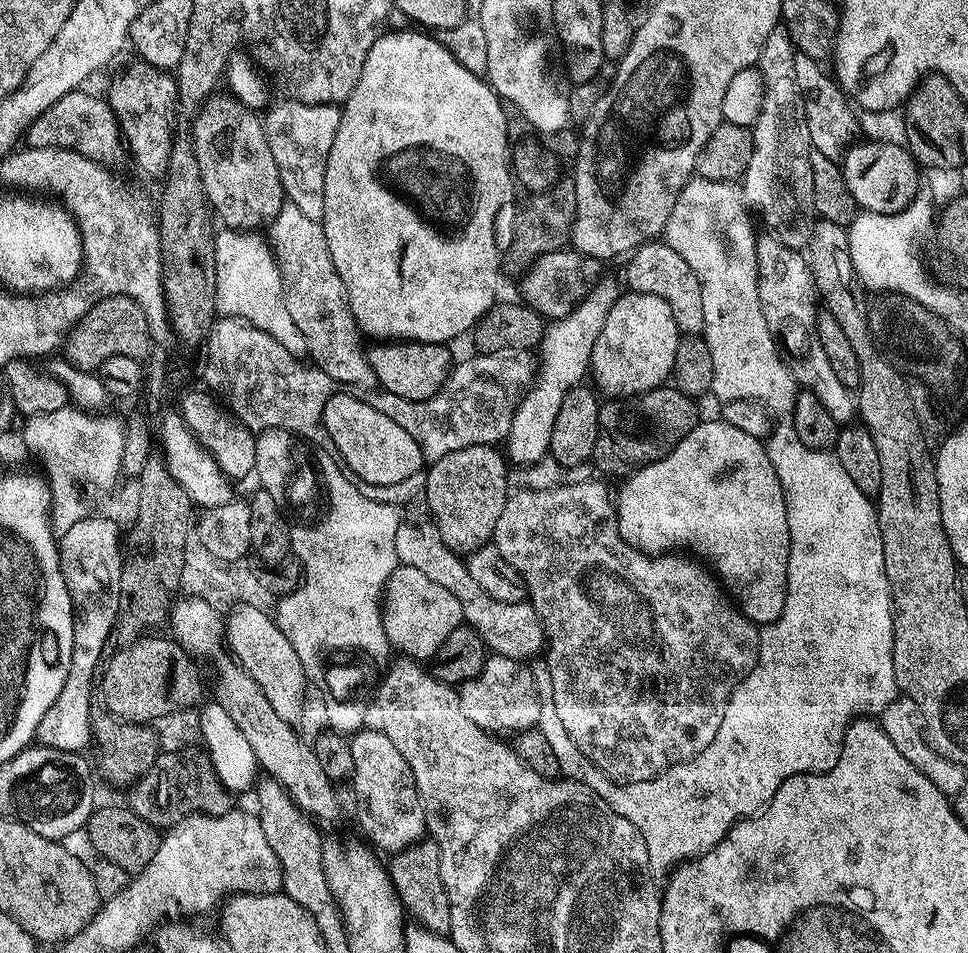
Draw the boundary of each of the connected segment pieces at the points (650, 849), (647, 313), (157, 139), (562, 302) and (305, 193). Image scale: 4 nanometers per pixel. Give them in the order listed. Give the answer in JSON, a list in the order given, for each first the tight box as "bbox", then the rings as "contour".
[{"bbox":[600,175,898,874],"contour":[[[693,175],[678,194],[678,202],[674,202],[674,210],[670,210],[670,218],[666,222],[662,236],[677,254],[682,254],[682,258],[686,258],[686,263],[690,265],[690,270],[694,270],[694,274],[702,286],[702,318],[704,319],[702,339],[706,342],[706,346],[710,350],[710,358],[714,362],[711,395],[716,395],[720,402],[734,399],[759,400],[778,421],[766,440],[766,447],[770,462],[774,465],[774,474],[778,474],[778,482],[782,486],[782,494],[786,498],[786,522],[790,526],[792,545],[790,546],[790,562],[788,563],[786,602],[782,606],[780,617],[772,624],[766,624],[760,628],[758,662],[754,666],[754,670],[750,670],[748,677],[734,690],[734,694],[726,706],[726,714],[722,714],[722,726],[718,726],[718,734],[714,734],[714,742],[710,742],[710,746],[706,746],[706,750],[699,752],[693,760],[670,766],[665,772],[646,782],[616,783],[614,790],[606,788],[606,792],[600,795],[603,800],[608,801],[611,808],[615,808],[618,814],[625,816],[640,831],[642,842],[646,842],[646,854],[650,858],[650,866],[653,873],[656,874],[661,874],[660,872],[664,871],[667,873],[684,861],[695,859],[706,854],[714,846],[718,846],[718,842],[722,842],[722,838],[734,827],[737,820],[743,820],[745,816],[754,816],[760,809],[768,807],[778,786],[782,786],[782,782],[786,782],[786,778],[807,772],[829,772],[834,766],[834,762],[838,762],[838,758],[842,754],[844,735],[848,732],[849,725],[857,718],[879,717],[886,710],[886,706],[890,706],[890,702],[894,702],[898,695],[896,675],[894,674],[894,654],[892,653],[894,646],[892,591],[886,578],[884,547],[882,546],[880,527],[876,521],[876,505],[869,496],[862,494],[862,490],[858,490],[858,486],[854,486],[854,478],[850,478],[850,474],[846,474],[846,470],[842,468],[835,454],[831,451],[823,452],[806,446],[802,442],[802,438],[798,438],[798,430],[794,430],[794,402],[798,385],[792,377],[791,370],[784,365],[784,357],[780,355],[780,349],[776,347],[776,340],[770,334],[770,326],[766,326],[766,314],[762,314],[762,302],[758,298],[758,270],[756,269],[757,233],[752,232],[752,220],[748,217],[748,212],[750,213],[750,208],[745,201],[743,187],[739,183],[730,180],[714,182],[710,178]]]},{"bbox":[590,291,681,398],"contour":[[[625,291],[610,306],[602,334],[594,342],[590,380],[595,391],[604,398],[627,398],[661,387],[671,377],[681,339],[680,327],[670,314],[670,302],[662,302],[658,294]]]},{"bbox":[106,64,178,178],"contour":[[[136,64],[125,76],[113,82],[112,89],[106,92],[106,99],[120,124],[123,141],[127,147],[128,144],[132,147],[137,166],[148,176],[164,178],[168,174],[169,152],[174,141],[172,127],[178,113],[176,82],[167,71],[155,68],[153,64]]]},{"bbox":[519,250,602,321],"contour":[[[575,250],[544,253],[519,277],[519,299],[549,321],[560,320],[573,312],[596,287],[601,279],[600,268],[602,268],[601,261],[584,256]]]},{"bbox":[262,98,340,221],"contour":[[[291,98],[274,104],[267,109],[268,113],[263,113],[262,123],[270,154],[274,154],[278,174],[284,183],[285,197],[298,206],[306,218],[323,221],[326,210],[326,166],[330,146],[334,146],[334,134],[338,134],[340,108],[330,104],[303,104],[301,100]]]}]

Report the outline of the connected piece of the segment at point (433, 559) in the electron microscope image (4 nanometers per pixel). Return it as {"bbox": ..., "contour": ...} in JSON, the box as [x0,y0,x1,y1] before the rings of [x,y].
{"bbox":[394,523,545,662],"contour":[[[400,523],[398,526],[398,538],[394,538],[394,546],[396,547],[396,559],[400,564],[414,566],[414,570],[418,570],[421,574],[426,574],[426,578],[430,578],[433,582],[438,582],[438,586],[446,586],[446,590],[450,590],[450,594],[454,594],[454,598],[458,598],[458,606],[462,606],[464,623],[483,638],[485,649],[491,650],[497,656],[514,658],[521,662],[531,661],[531,656],[536,656],[539,652],[541,655],[545,651],[544,621],[541,620],[531,603],[500,602],[486,594],[485,590],[482,590],[478,583],[471,578],[467,563],[457,553],[451,552],[446,546],[446,542],[442,542],[435,523]]]}

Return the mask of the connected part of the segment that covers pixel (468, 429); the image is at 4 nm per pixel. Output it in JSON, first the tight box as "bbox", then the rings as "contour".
{"bbox":[358,350,536,463],"contour":[[[502,350],[498,352],[477,353],[453,367],[448,380],[442,390],[430,399],[414,400],[401,398],[398,394],[390,394],[389,391],[380,388],[361,388],[358,397],[363,402],[368,402],[370,407],[381,414],[388,422],[395,422],[403,432],[410,434],[427,463],[436,462],[442,456],[446,456],[454,450],[470,447],[472,445],[497,445],[508,437],[516,407],[522,394],[522,387],[529,385],[534,378],[536,362],[530,350]]]}

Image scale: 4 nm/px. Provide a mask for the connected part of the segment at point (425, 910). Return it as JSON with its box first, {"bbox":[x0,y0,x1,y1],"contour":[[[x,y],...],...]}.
{"bbox":[387,838,451,933],"contour":[[[425,838],[416,844],[395,853],[387,861],[388,877],[396,888],[398,898],[404,904],[405,913],[412,916],[419,927],[439,932],[451,933],[450,902],[446,894],[446,886],[442,886],[442,870],[440,869],[440,851],[435,840]]]}

